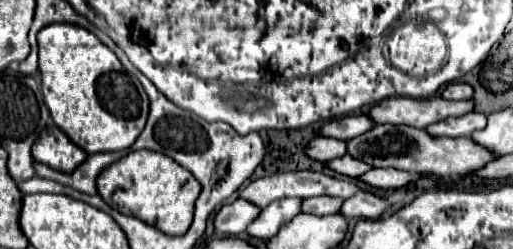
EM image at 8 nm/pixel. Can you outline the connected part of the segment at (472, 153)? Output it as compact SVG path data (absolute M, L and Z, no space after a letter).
M374 125L374 129L362 133L360 137L348 139L346 153L374 167L394 167L414 173L432 173L436 177L464 177L470 171L476 171L484 167L488 161L496 159L488 149L482 149L470 137L432 137L424 129L408 125Z

